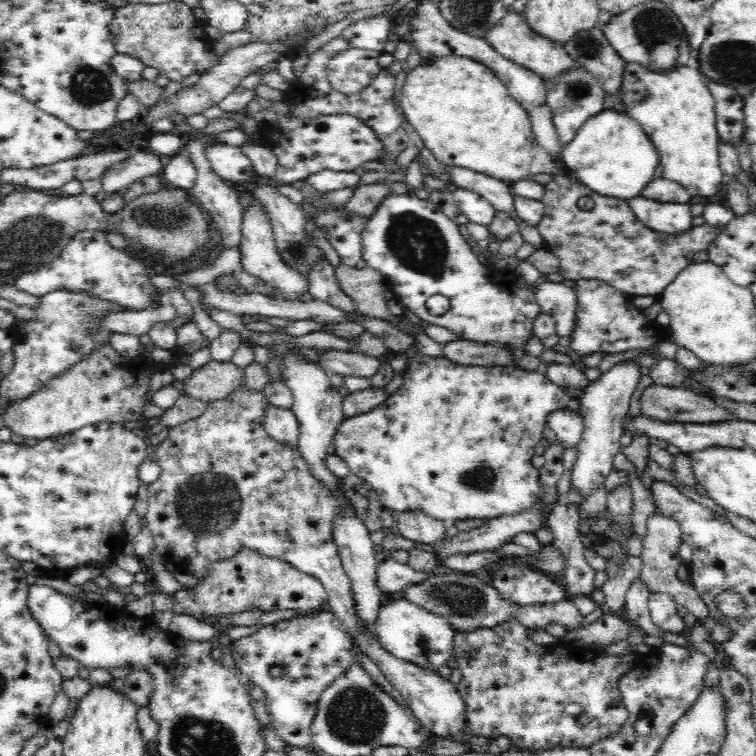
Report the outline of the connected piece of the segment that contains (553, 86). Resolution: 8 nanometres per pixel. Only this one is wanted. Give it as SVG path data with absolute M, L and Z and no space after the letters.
M582 67L568 68L554 80L543 80L546 87L546 104L553 112L553 124L556 135L564 147L570 143L578 130L591 116L596 116L604 108L604 89L594 80L594 77Z

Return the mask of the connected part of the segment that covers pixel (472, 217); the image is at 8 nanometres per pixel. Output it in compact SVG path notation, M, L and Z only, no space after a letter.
M453 188L453 198L461 214L468 218L468 222L489 226L497 213L483 197L470 190Z

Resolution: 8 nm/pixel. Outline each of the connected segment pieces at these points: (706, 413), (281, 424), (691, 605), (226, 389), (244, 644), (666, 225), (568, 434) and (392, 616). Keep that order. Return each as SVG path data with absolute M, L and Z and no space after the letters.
M652 384L644 388L640 395L640 413L658 422L712 424L736 420L714 400L688 389Z
M271 405L262 418L262 425L270 438L287 446L298 444L298 421L291 409L280 409Z
M653 514L647 518L647 532L641 539L643 547L641 559L643 562L639 579L651 592L660 592L671 596L676 605L684 606L697 620L709 618L710 610L695 592L694 587L684 584L677 577L677 570L682 565L678 556L679 546L683 543L682 531L676 520L666 518L660 514Z
M211 360L184 379L184 395L207 403L230 396L248 377L231 360Z
M329 609L311 615L304 615L290 620L284 620L264 626L251 636L232 642L229 650L236 662L237 668L266 693L262 703L267 706L270 715L270 726L290 747L307 749L312 753L319 752L313 742L310 726L316 714L316 707L321 692L338 676L355 665L352 640L340 629L340 620Z
M638 196L630 200L630 208L644 226L656 232L679 235L692 226L690 204L662 204Z
M568 408L556 409L547 416L546 424L559 440L564 440L569 447L576 446L584 428L583 418Z
M396 600L380 608L374 630L381 648L397 659L416 664L430 672L438 674L439 669L453 658L455 631L450 623L411 601Z

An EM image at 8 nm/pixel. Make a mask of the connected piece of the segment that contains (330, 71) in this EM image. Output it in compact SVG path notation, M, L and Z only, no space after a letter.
M351 49L338 52L332 56L327 62L327 79L332 85L332 88L338 93L345 95L356 94L364 90L368 84L378 76L378 72L382 67L378 65L378 57L381 54L374 50L359 50L353 51Z

